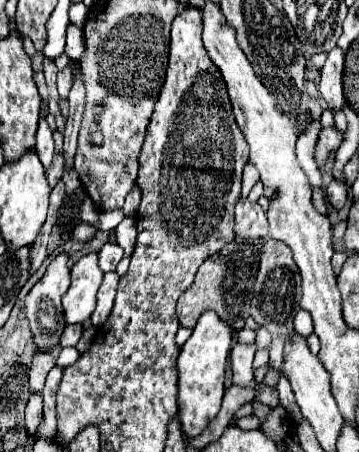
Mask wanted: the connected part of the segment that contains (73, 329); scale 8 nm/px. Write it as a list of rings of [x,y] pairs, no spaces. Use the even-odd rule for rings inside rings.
[[[81,324],[67,325],[64,329],[64,333],[61,335],[60,345],[62,347],[75,347],[81,337],[81,332],[83,332],[83,330],[84,327]]]

